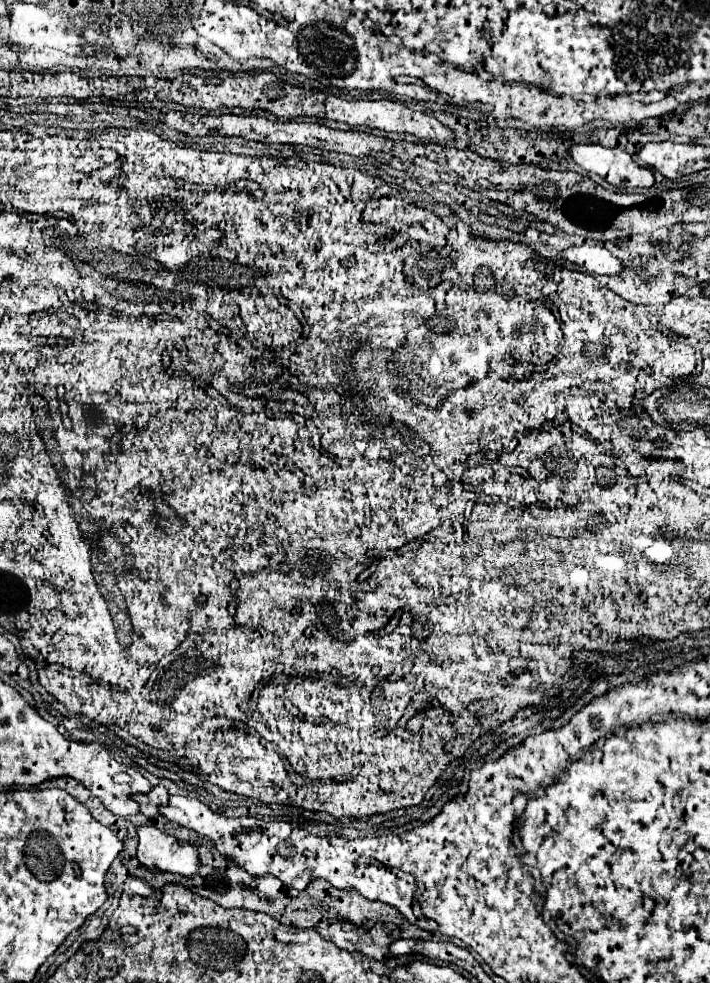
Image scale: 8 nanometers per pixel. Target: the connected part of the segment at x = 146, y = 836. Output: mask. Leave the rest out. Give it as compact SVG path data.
M152 825L138 827L138 861L152 871L170 871L184 877L198 873L198 851Z

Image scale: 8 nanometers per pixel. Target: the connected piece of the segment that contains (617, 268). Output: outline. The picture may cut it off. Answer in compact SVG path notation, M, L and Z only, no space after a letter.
M588 245L568 247L560 251L560 257L568 263L580 265L580 269L584 271L592 271L600 275L616 275L622 271L622 263L602 247L588 247Z

